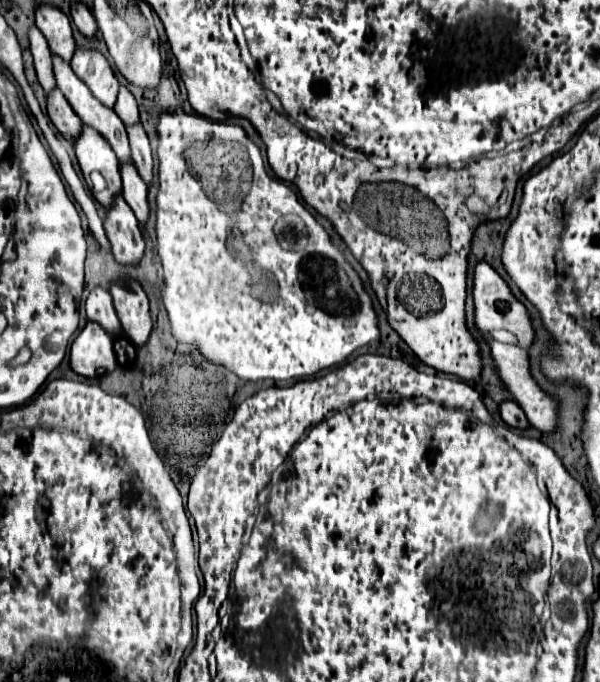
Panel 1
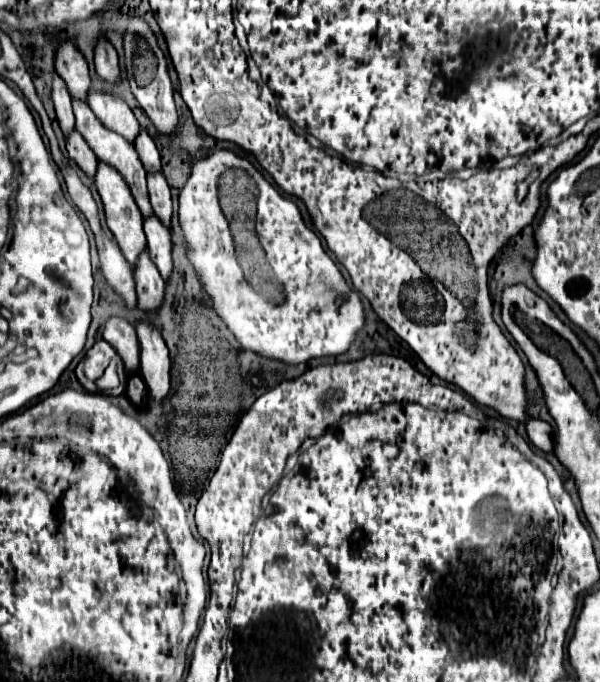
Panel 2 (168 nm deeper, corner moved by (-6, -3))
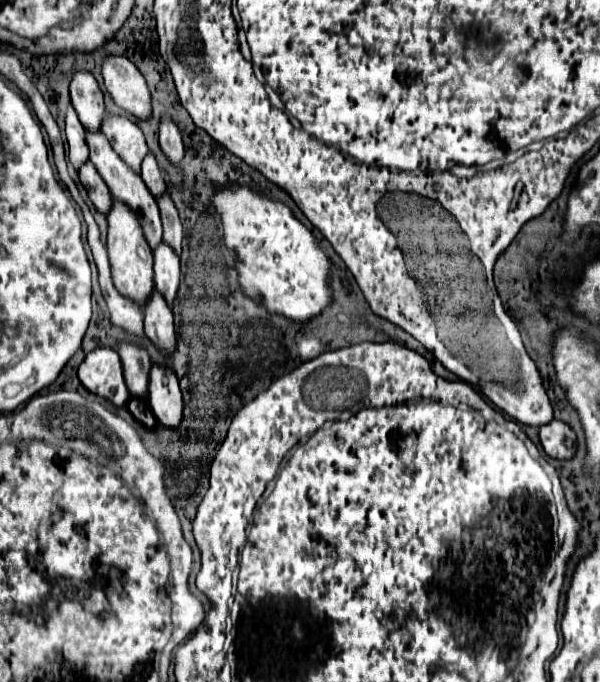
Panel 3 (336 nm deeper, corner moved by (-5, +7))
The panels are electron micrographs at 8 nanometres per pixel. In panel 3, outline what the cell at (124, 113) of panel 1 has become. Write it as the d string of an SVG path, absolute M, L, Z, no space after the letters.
M149 152L141 162L141 178L145 180L145 184L153 192L153 196L157 196L165 190L165 180L161 176L161 170L159 170L159 164L157 164L153 152Z

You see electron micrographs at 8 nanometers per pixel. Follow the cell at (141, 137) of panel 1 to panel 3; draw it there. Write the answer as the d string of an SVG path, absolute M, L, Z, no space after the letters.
M165 190L161 196L157 196L157 204L161 210L161 220L163 220L163 240L173 244L173 250L179 254L181 240L183 240L183 228L181 228L177 208L169 196L169 190Z

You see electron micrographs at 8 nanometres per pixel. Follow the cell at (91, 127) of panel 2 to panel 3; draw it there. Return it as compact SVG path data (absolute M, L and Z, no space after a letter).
M87 130L85 138L87 138L87 146L89 146L89 158L95 164L95 168L99 170L105 184L109 186L111 194L117 196L117 200L125 200L125 204L129 204L135 212L139 212L145 238L149 240L149 246L155 248L157 240L161 240L161 218L159 218L159 208L157 208L155 196L149 192L147 184L141 180L141 176L113 150L113 146L109 144L109 140L105 138L105 134L101 130Z

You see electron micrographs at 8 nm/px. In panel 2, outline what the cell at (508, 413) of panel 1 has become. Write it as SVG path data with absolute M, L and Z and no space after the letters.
M530 418L526 422L526 430L528 430L528 438L530 442L540 448L542 452L554 452L554 438L552 438L552 426L548 422Z

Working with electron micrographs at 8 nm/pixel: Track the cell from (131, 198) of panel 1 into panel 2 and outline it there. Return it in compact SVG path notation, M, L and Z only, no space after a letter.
M152 216L152 218L144 220L144 232L146 232L146 238L148 238L150 260L156 264L164 282L168 282L170 276L172 276L172 268L174 268L170 230L166 230L160 224L160 220L156 216Z

